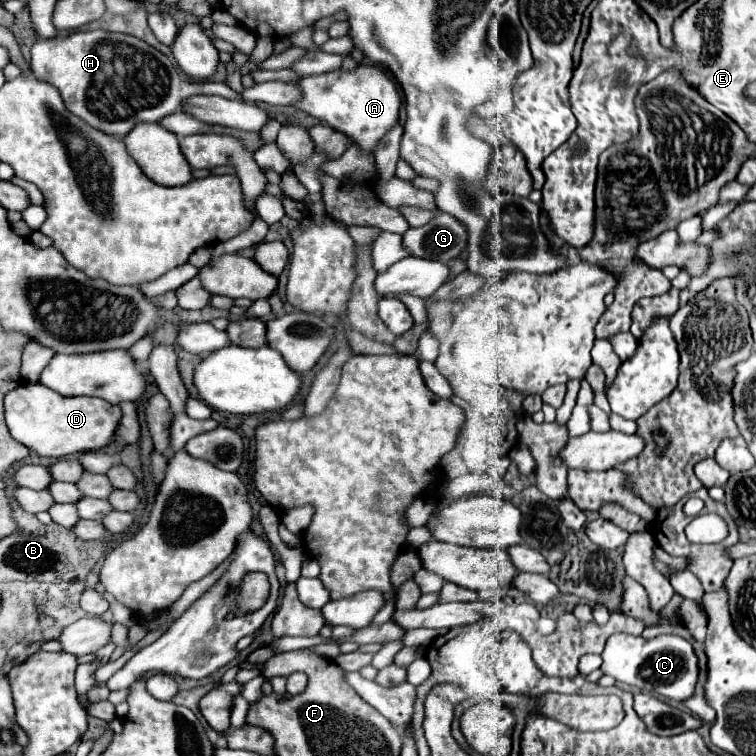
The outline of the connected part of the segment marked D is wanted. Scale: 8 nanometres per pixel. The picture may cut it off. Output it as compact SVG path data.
M25 383L5 397L5 423L13 439L41 457L97 451L113 441L121 409L97 397L63 397L41 383Z

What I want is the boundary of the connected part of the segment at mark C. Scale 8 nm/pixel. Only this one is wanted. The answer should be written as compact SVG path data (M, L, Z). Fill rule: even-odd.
M615 633L607 639L603 657L603 673L615 677L621 683L633 685L645 693L659 693L675 701L687 701L695 695L695 685L699 677L699 665L693 645L679 635L657 635L653 639L643 639L641 635Z

